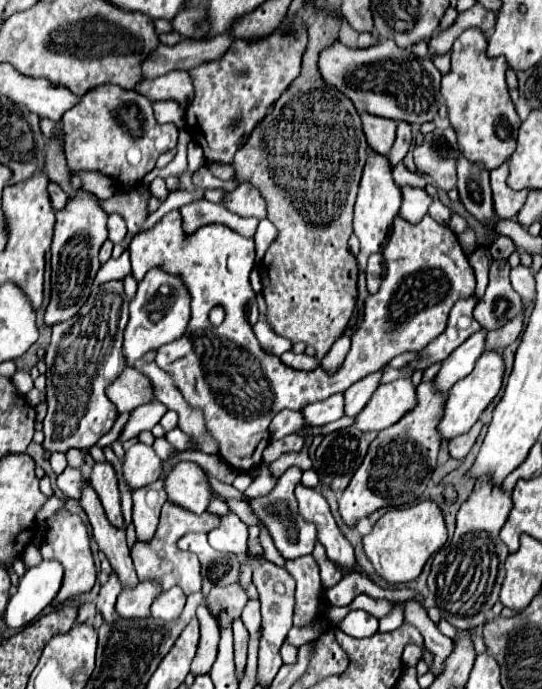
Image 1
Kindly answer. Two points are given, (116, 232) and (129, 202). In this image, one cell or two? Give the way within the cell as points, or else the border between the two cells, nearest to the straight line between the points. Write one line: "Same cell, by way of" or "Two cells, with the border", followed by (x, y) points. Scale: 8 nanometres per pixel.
Two cells, with the border (109, 214), (116, 212), (124, 218), (125, 224), (127, 225), (127, 235)

